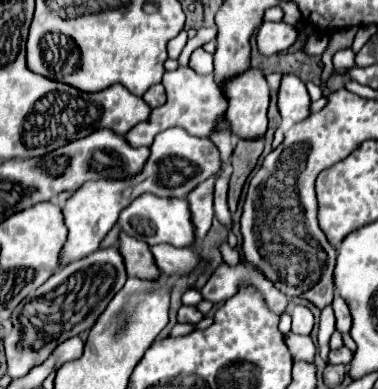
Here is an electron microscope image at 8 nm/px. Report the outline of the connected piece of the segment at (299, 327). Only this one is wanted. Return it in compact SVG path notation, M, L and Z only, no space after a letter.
M294 306L290 308L292 316L292 332L294 334L310 334L314 326L314 316L306 306Z

